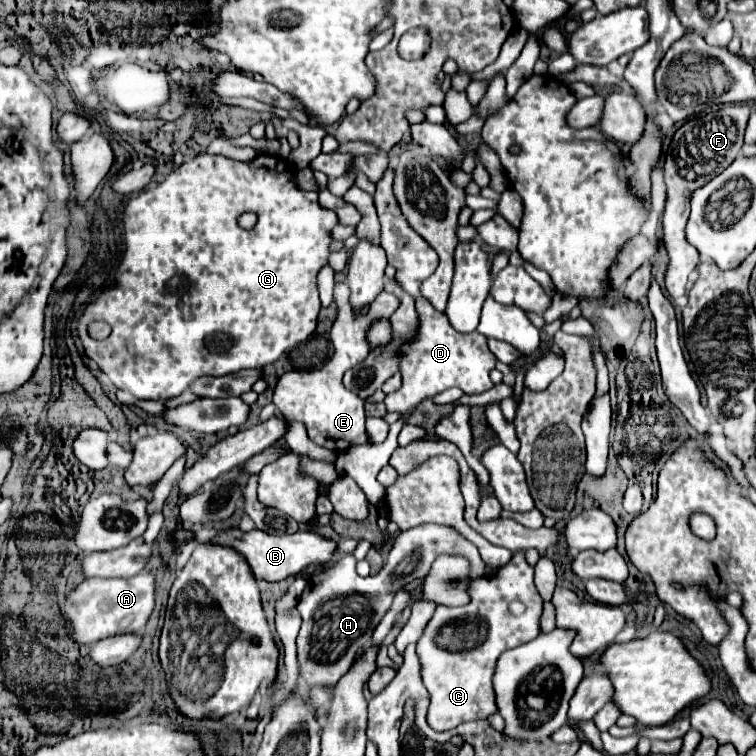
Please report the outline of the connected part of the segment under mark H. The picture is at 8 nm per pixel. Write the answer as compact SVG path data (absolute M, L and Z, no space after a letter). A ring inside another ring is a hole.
M419 524L393 538L389 560L377 576L361 578L355 572L355 558L345 554L325 568L317 570L303 590L297 604L297 612L303 618L297 636L297 656L301 680L307 686L329 686L333 688L339 678L351 668L355 652L371 642L371 634L383 614L389 610L395 592L399 592L409 582L421 582L431 564L441 554L465 556L469 560L469 578L481 578L485 574L485 562L481 560L477 548L463 538L455 528L443 524Z

